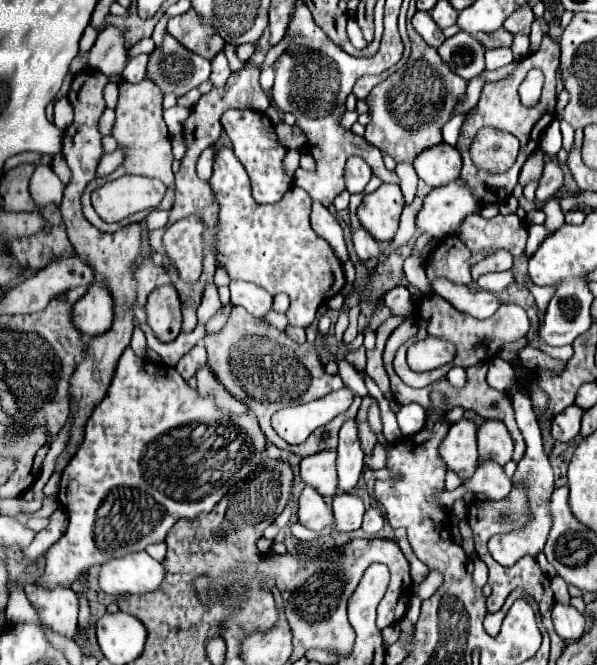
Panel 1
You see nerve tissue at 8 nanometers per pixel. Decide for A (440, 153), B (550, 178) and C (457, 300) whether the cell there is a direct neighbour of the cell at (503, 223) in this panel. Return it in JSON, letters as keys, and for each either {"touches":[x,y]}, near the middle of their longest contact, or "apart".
{"A":"apart","B":"apart","C":"apart"}

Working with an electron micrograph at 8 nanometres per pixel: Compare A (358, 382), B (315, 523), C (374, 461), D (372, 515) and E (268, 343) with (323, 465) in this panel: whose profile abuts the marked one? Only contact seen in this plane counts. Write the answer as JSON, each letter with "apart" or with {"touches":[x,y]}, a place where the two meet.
{"A":"apart","B":{"touches":[315,490]},"C":"apart","D":"apart","E":{"touches":[318,451]}}

